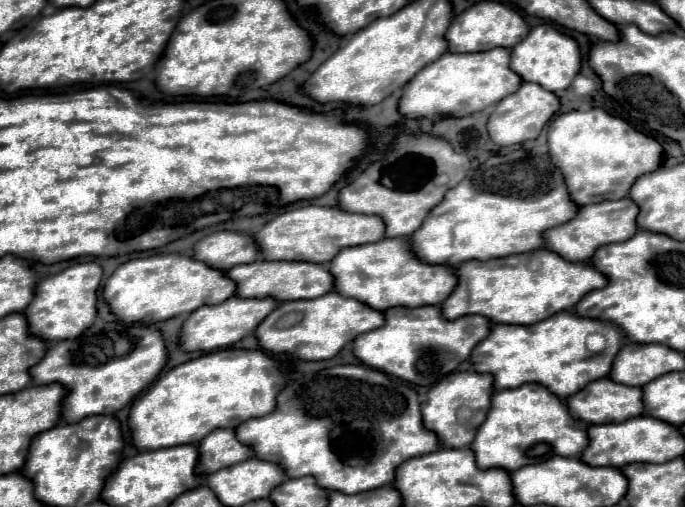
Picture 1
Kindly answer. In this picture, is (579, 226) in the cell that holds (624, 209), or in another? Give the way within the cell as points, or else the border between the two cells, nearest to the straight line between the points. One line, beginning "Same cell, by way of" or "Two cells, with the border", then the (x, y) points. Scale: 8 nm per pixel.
Same cell, by way of (605, 226)

